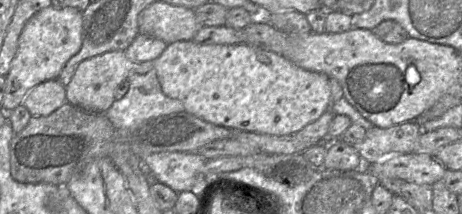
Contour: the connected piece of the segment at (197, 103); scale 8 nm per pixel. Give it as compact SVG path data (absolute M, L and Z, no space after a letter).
M190 41L168 44L154 61L163 93L181 101L188 112L217 126L268 135L293 135L331 109L333 100L326 74L300 68L289 59L247 43L203 45Z

